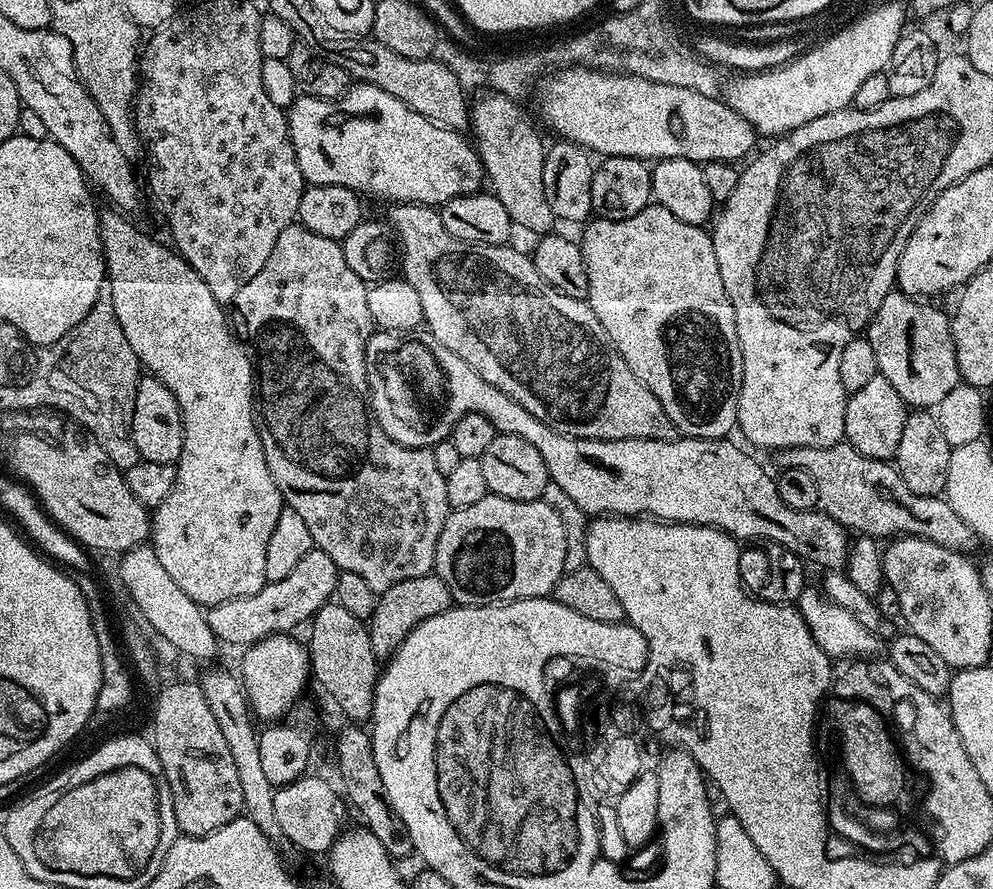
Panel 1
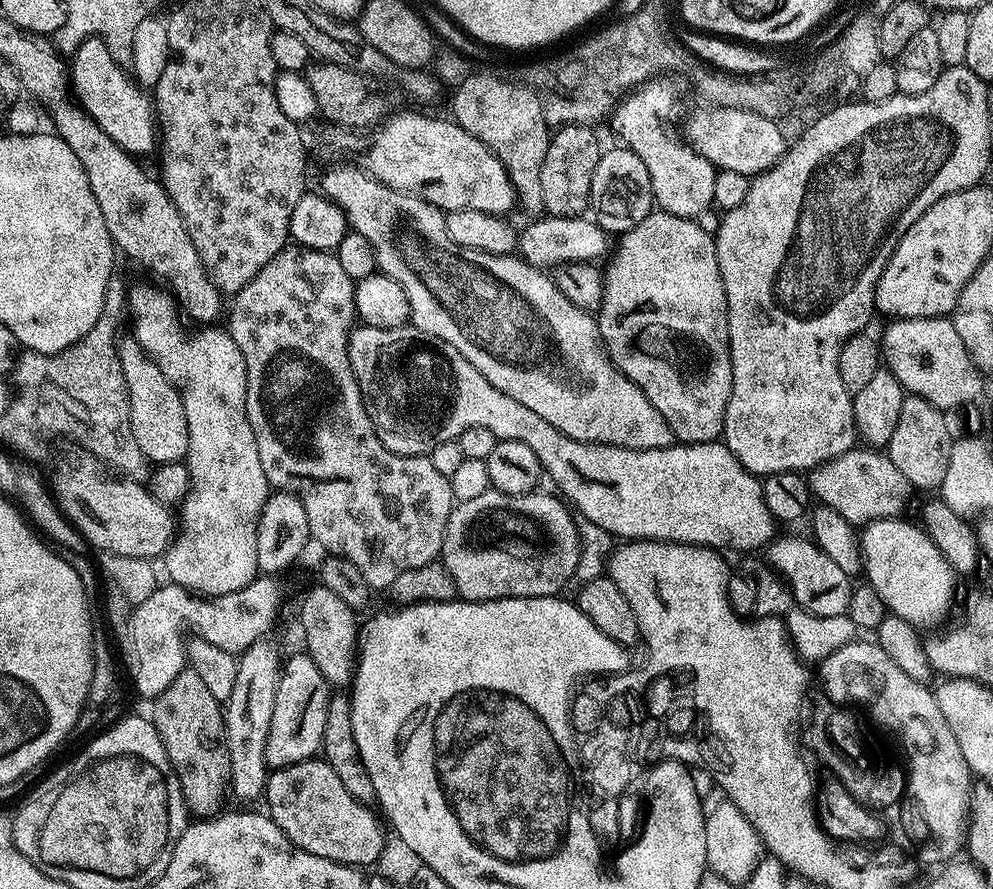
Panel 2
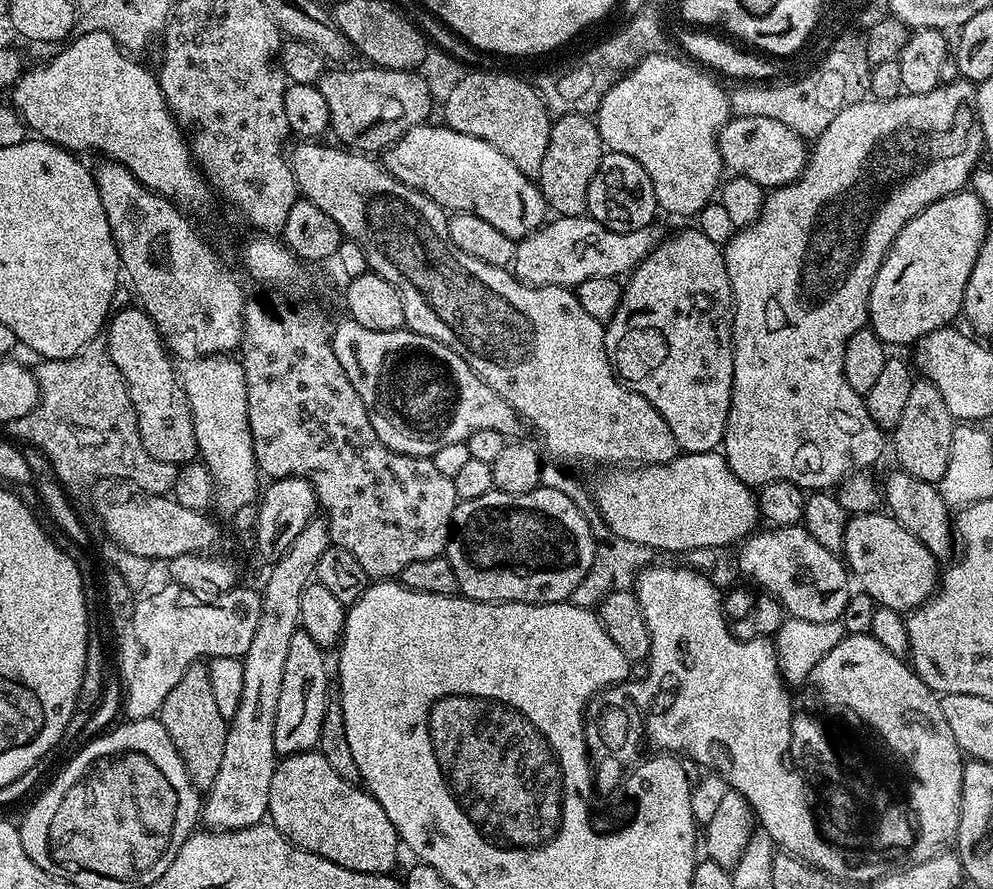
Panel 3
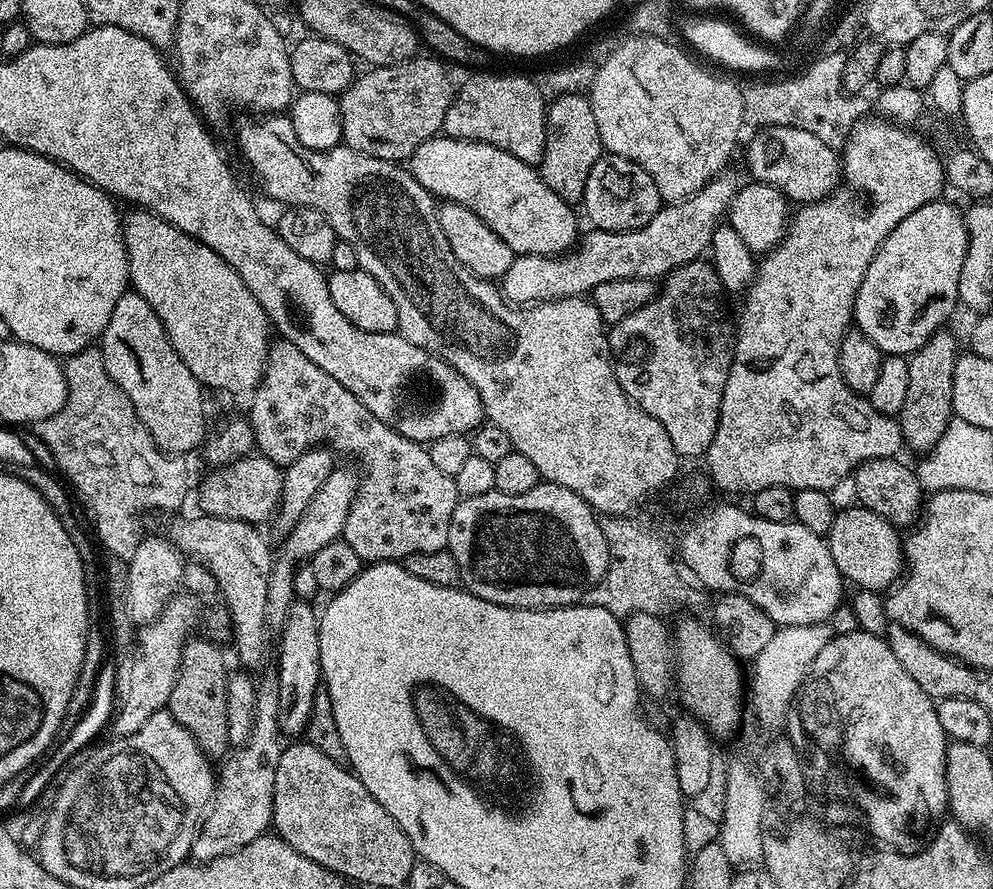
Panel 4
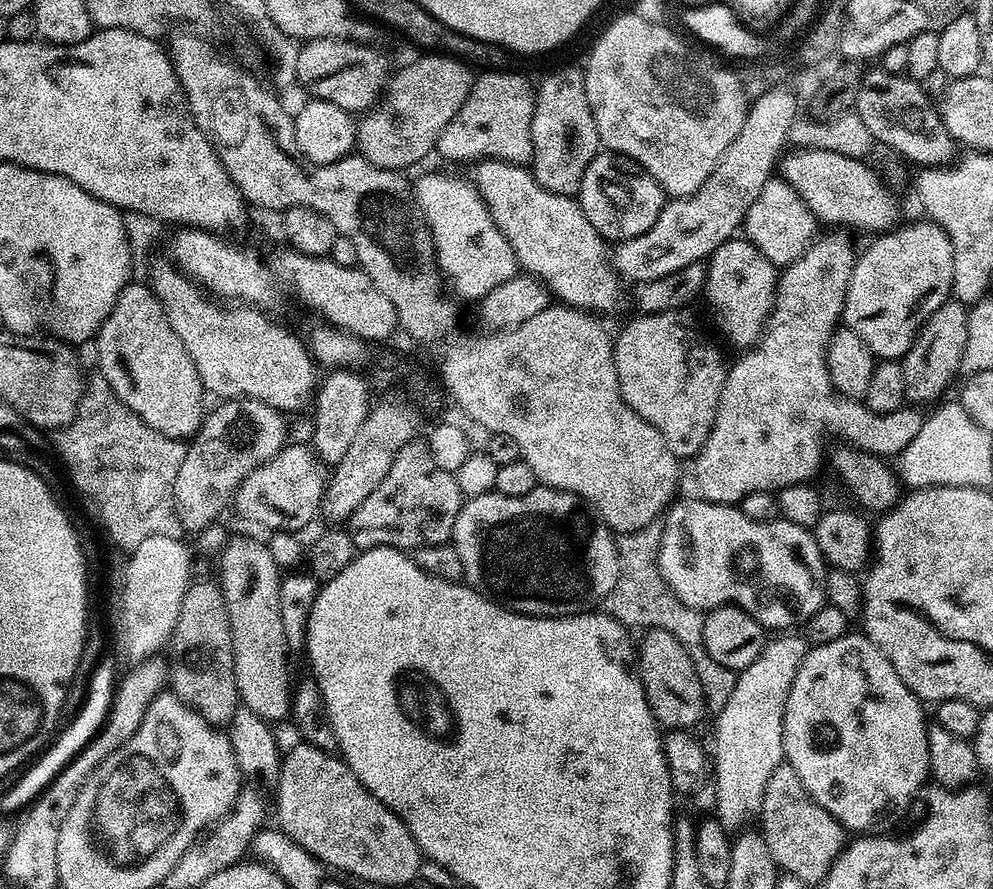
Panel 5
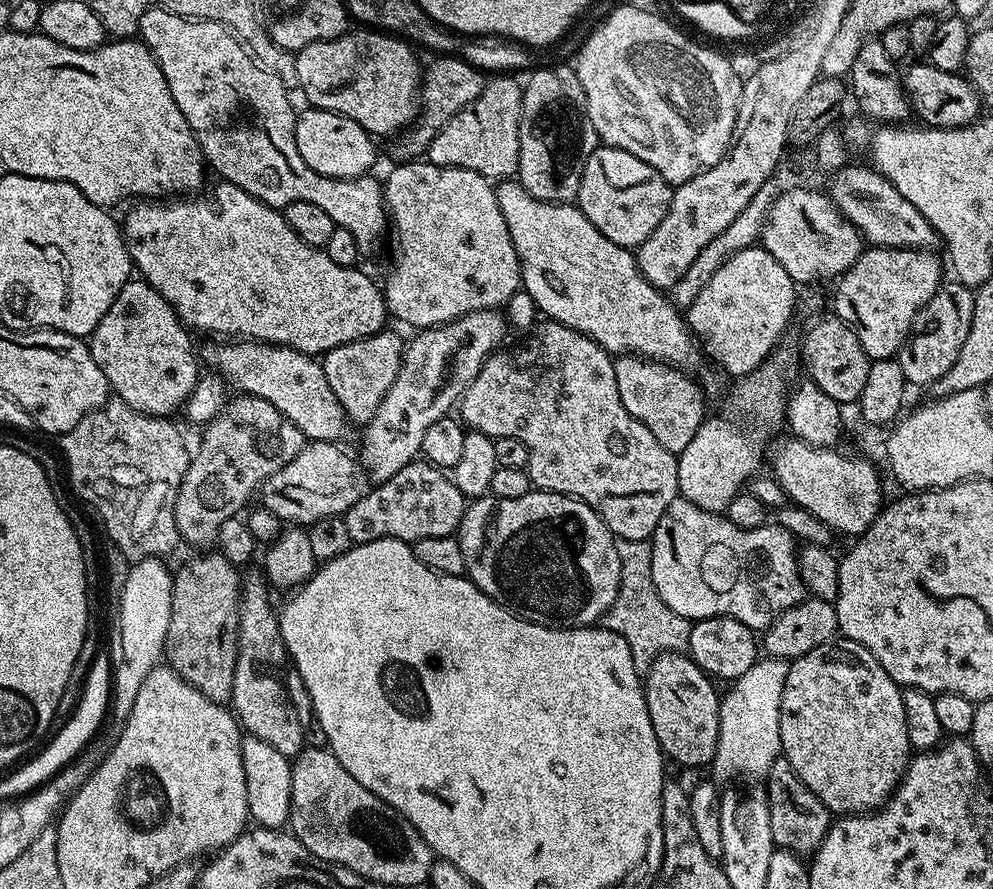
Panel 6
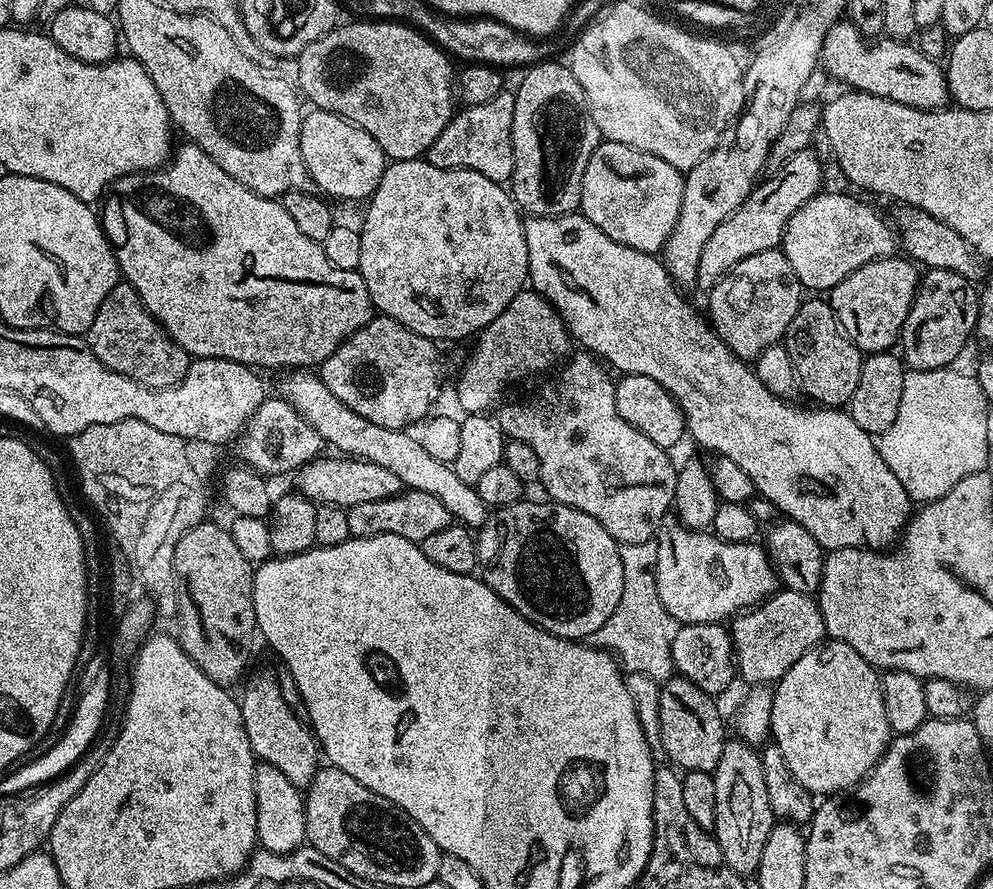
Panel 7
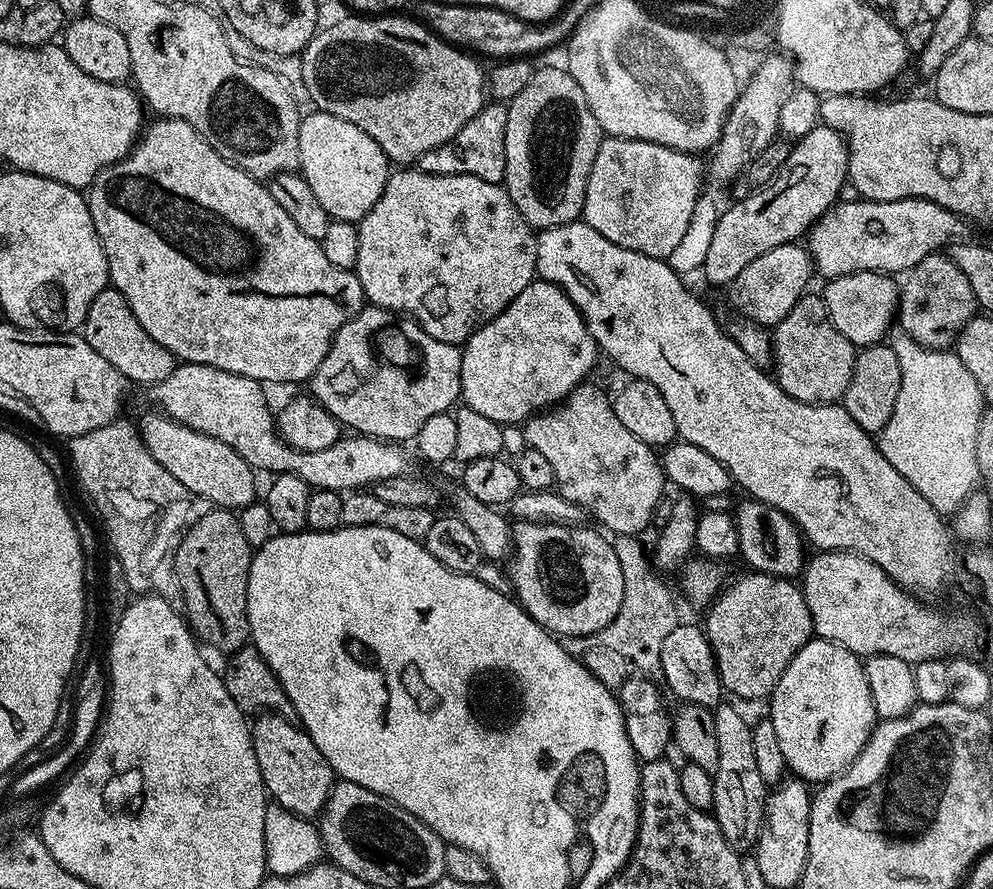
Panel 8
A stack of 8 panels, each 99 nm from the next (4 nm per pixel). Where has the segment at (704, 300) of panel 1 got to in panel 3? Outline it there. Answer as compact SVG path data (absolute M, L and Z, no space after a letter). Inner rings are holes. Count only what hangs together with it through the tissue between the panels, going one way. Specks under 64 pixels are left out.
M691 226L685 232L670 237L669 240L661 239L650 255L632 269L627 280L620 293L618 310L614 310L614 314L606 322L604 330L606 354L609 362L612 363L612 368L632 391L637 392L642 398L646 398L646 402L650 402L650 406L654 406L654 410L658 410L662 414L662 418L670 426L670 434L674 434L676 447L681 453L717 451L724 443L724 431L732 401L732 379L734 378L732 287L730 286L730 274L726 274L726 262L721 245L710 241L704 233Z

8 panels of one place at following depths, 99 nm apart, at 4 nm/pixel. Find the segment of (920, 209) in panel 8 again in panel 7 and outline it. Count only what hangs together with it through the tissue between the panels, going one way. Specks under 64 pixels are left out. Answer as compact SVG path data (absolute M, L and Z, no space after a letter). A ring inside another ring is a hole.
M821 190L814 198L807 200L790 218L784 231L782 251L786 256L786 261L790 262L794 274L797 275L801 289L813 288L816 291L813 293L827 293L834 286L838 286L842 278L854 274L854 270L893 255L897 251L898 237L893 225L889 221L888 224L884 221L884 216L878 209L871 208L866 201L852 195L848 192L830 193Z

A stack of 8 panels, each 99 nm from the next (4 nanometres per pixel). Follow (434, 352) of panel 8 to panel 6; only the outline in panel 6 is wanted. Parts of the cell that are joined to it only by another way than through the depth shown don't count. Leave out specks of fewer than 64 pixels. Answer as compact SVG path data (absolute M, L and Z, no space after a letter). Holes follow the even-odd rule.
M385 330L337 348L331 348L330 351L323 353L322 363L326 382L330 382L330 390L334 390L334 394L338 394L338 402L342 404L342 410L353 425L363 426L368 423L370 418L374 418L374 410L378 410L386 390L390 390L390 386L394 386L394 378L398 378L405 343L405 337L402 338L391 330Z

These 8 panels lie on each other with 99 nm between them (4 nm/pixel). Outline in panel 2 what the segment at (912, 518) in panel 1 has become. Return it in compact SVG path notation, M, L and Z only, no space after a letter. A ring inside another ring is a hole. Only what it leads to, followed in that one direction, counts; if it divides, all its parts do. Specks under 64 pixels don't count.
M857 446L838 458L819 464L807 473L808 486L813 497L823 507L838 510L846 522L863 526L875 520L894 520L905 515L908 495L914 492L912 485L902 478L898 466L890 462L883 451L867 446Z

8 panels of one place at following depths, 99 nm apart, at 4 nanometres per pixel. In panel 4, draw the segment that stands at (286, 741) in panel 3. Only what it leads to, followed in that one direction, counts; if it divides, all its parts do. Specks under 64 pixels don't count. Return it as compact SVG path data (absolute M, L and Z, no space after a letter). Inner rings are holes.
M295 599L290 606L290 614L286 614L286 622L278 629L280 636L280 653L275 653L274 671L278 676L278 722L280 731L285 737L296 738L296 736L305 731L310 722L310 710L314 704L314 694L322 686L322 677L320 674L320 618L317 609L312 609L313 605L307 600Z

